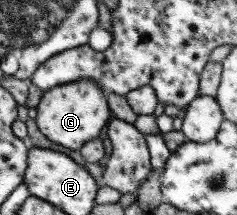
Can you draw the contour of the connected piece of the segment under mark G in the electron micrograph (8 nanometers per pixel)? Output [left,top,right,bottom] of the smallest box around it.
[34,78,113,150]

